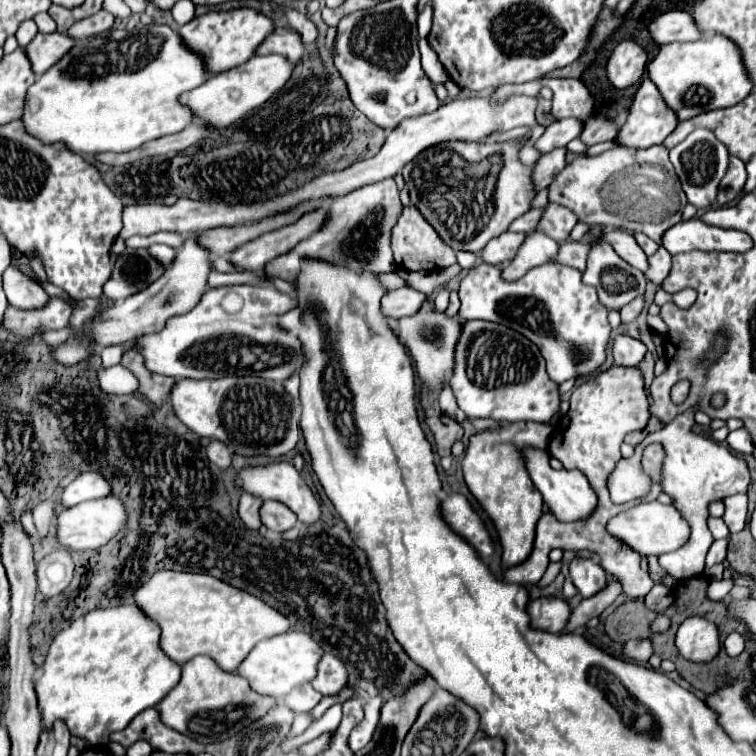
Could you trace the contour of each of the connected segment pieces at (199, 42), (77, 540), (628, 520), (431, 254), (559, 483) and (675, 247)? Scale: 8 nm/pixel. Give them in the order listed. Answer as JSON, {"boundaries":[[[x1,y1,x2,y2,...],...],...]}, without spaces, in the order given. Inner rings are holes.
{"boundaries":[[[243,7,235,11,211,11,205,15,199,15,191,19,187,25,179,27,177,33,189,47,193,47,195,53,201,53,201,57,207,59,207,71,211,75,217,75,221,71,229,71,241,63,245,63,251,55,255,55,255,49,263,43,263,39,273,33,273,23,265,15,261,15,255,9]],[[107,495,103,499,93,499,93,501,85,501,79,503,71,509,65,509,57,515,57,543,63,549,71,549,71,551,83,551,83,549,99,549,105,543,109,543,111,537,115,537,115,533,119,533,125,527,125,507,121,503,121,499,117,499,115,495]],[[659,501,637,503,633,507,621,511,613,519,609,519,607,531,615,539,621,539,621,543,625,543,627,547,633,547,633,551,637,551,639,555,669,553,669,551,675,551,677,547,681,547,689,539,687,521,677,511,673,511,673,505,661,505]],[[413,205,403,209,401,219,395,225,395,229,393,229,391,247,393,247,395,263,401,269,429,271,431,273,431,271,439,271,439,269,445,269,445,267,449,267,449,265,455,263,455,251,441,241,441,237,437,235,437,231,425,221,425,217]],[[523,447,521,449,523,461,525,461,525,469,531,477,531,481,535,483,535,487,539,489,539,493,543,495,545,505,555,513,557,519,561,521,575,521,575,519,585,519,591,515,591,511,597,505,597,495,591,489,589,481,585,475,581,475,581,471,555,471,549,465,549,455,543,449,535,449,535,447]],[[699,219,681,221,673,225,661,243,671,255,683,251,737,251,743,253,751,247,751,237,743,231,707,225]]]}

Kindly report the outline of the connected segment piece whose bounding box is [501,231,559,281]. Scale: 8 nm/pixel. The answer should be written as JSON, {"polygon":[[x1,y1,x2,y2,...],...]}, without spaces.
{"polygon":[[540,231,529,234,517,252,517,257,503,269,501,279,515,281,523,277,531,267,548,263,558,253,559,245]]}

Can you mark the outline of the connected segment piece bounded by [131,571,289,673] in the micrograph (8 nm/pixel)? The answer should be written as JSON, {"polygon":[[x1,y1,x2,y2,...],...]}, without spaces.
{"polygon":[[157,571,131,593,131,599,159,625,161,649,179,665,195,655,209,655,223,671,233,673,257,641,289,629,285,615,261,599,205,573]]}

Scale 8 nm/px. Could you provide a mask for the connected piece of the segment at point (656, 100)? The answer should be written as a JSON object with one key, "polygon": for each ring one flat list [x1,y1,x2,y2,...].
{"polygon":[[643,79,615,143,621,147,647,149,663,143,663,139,677,127,677,123,677,115,665,105,657,87,649,79]]}

